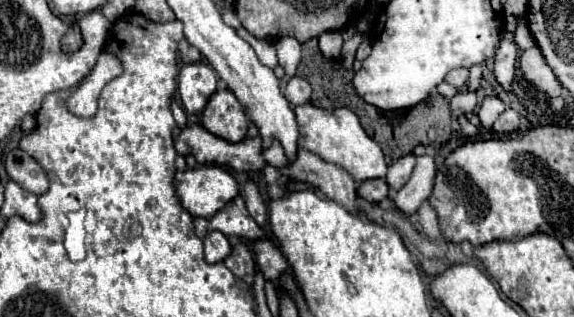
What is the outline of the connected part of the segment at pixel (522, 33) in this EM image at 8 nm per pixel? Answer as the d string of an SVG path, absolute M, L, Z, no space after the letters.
M519 16L519 26L517 26L517 30L515 30L513 36L515 36L515 44L519 48L531 48L531 46L535 46L535 42L533 42L533 38L529 34L529 28L525 26L525 18L523 16Z

